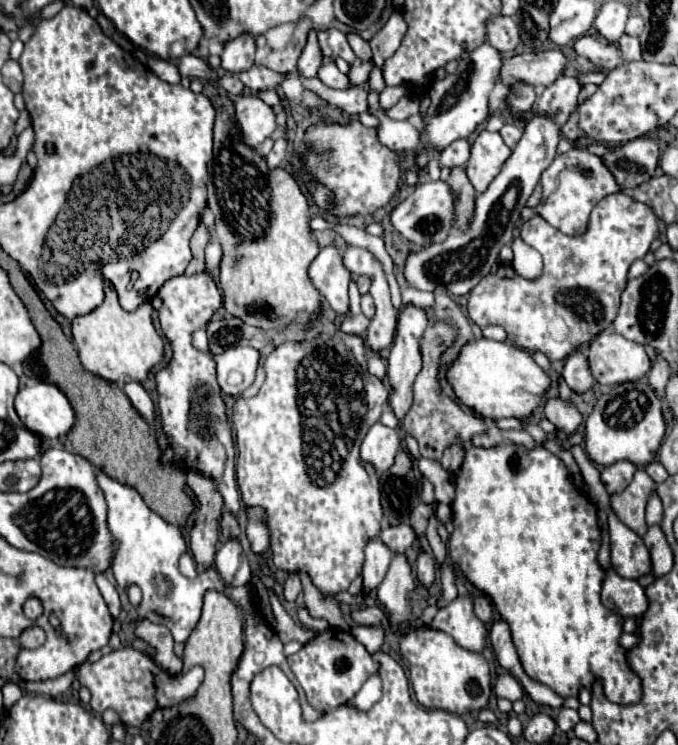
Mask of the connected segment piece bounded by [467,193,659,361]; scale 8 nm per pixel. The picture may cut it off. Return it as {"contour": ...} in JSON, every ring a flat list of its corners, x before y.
{"contour":[[613,193,603,197,591,211,587,231,581,235,569,237,559,229,551,227,543,217,535,215,533,219,523,223,521,237,527,245,531,245,541,253,545,263,543,273,537,279,525,279,513,271,513,265,501,265,495,273,487,275,485,279,481,279,481,283,477,283,471,289,467,313,471,321,477,323,481,329,487,325,501,325,507,331,507,337,513,345,531,353,541,351,551,361,561,361,613,323,615,311,619,309,619,295,627,283,629,265,635,259,645,257,651,241,657,235,659,235,659,225,651,207,623,193]]}

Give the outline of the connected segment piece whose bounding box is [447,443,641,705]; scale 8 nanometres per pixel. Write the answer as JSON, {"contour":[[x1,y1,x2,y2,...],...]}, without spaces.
{"contour":[[507,443,509,447,491,447,491,449,483,449,483,447,469,447,465,449,463,455,463,463,461,469,455,473,455,499,451,501,451,513,453,513,453,533,449,537,447,549,449,549,449,559,453,565,459,567,461,575,473,583,479,591,483,591,489,599,493,599,495,609,499,611,501,619,509,625,511,629,511,637,515,643,515,649,519,653,521,665,525,669,525,673,547,685,549,689,553,689,557,695,561,697,577,697,581,687,591,689,591,683,599,677,603,679,603,689,609,701,619,703,619,705,631,705,631,703,639,703,641,699,641,683,637,675,631,675,631,669,627,667,627,651,623,647,619,647,619,635,623,633,623,617,615,615,613,611,605,609,601,605,599,593,601,593,601,583,603,583,603,569,597,563,597,551,599,551,599,539,601,539,601,531,597,525,597,509,595,505,589,501,589,497,581,491,575,489,575,485,569,479,569,471,565,467,565,463,551,453,545,447,535,447,535,449,527,449,523,445,515,445,515,443]]}

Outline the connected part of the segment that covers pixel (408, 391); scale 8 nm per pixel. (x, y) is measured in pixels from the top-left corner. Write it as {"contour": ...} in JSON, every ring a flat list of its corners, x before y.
{"contour":[[403,307,399,313,399,325,397,325,397,333,395,333,395,341,391,347,391,355,389,355,389,365,387,365,387,379,391,385,391,395,389,395,389,405,395,413,395,417,399,419,399,423,405,419,407,411,413,405,413,381,417,377,417,373,421,371,421,355,419,355,419,339,423,335,423,331,429,325,429,317,425,313,425,309,419,307]]}

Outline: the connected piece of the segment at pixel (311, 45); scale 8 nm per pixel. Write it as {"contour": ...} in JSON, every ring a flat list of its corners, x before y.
{"contour":[[311,29,307,35,307,43,299,55,297,67,305,77,315,77,321,63,323,63,323,53,321,53,321,47,317,43,317,31]]}

